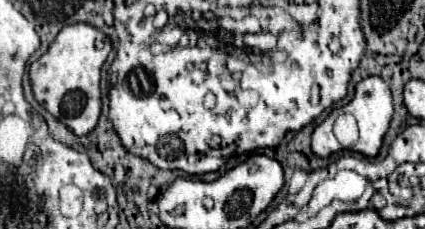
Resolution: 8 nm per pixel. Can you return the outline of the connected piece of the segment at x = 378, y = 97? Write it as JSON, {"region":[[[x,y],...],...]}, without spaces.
{"region":[[[367,76],[355,86],[353,100],[343,108],[351,112],[359,124],[359,142],[355,152],[365,156],[377,156],[383,136],[393,116],[391,90],[379,76]]]}

